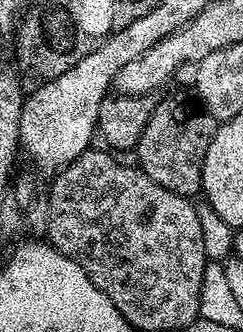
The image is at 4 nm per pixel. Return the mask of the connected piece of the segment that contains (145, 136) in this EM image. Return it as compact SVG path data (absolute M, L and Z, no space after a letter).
M158 99L155 110L139 138L135 155L141 171L159 182L159 186L180 196L193 198L201 192L203 158L207 154L211 138L217 132L219 121L205 111L204 107L190 100Z

